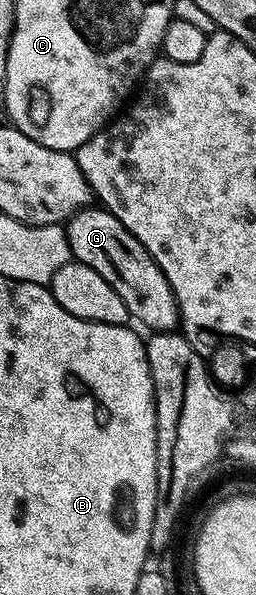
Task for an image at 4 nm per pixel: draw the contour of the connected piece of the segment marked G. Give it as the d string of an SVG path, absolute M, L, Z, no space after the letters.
M104 207L93 208L80 209L64 226L70 254L87 267L99 271L99 275L119 291L119 299L127 303L127 311L134 322L142 321L149 331L176 330L179 325L177 300L171 291L171 283L167 283L153 256L131 231L127 231L127 227L123 227L123 223L119 223L119 219L115 219L113 213Z

